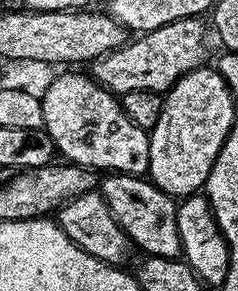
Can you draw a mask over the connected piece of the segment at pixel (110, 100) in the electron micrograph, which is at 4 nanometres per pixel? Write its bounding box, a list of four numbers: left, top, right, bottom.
[42,71,150,175]

